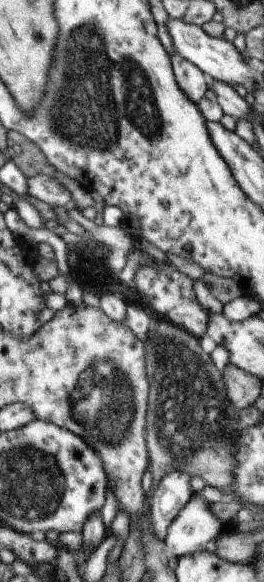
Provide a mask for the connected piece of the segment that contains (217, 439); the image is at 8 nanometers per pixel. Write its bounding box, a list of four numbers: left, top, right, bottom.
[146,318,239,517]

